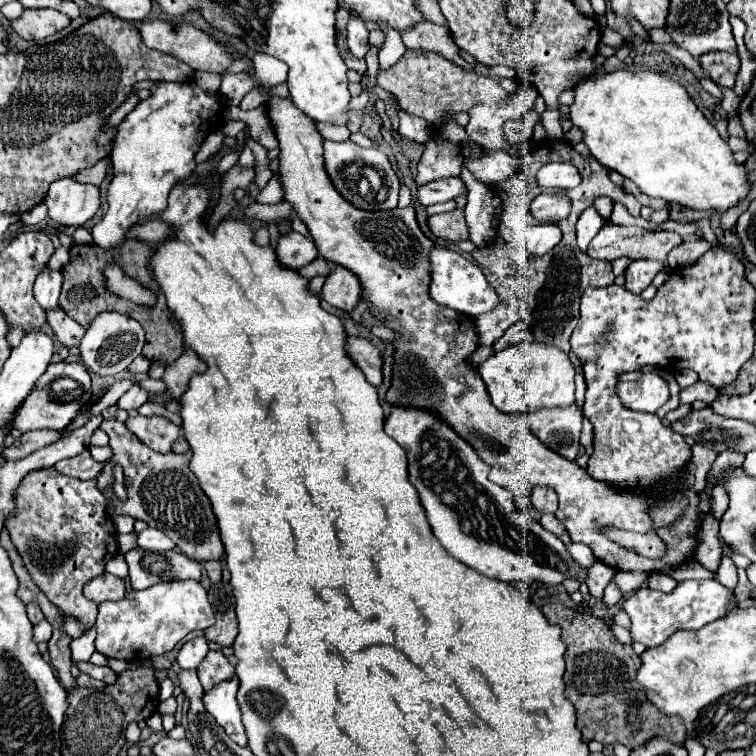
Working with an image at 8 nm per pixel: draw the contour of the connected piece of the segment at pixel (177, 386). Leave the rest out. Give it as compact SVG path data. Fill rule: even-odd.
M184 349L182 357L172 363L170 367L166 367L166 373L162 377L162 381L166 383L166 393L170 399L178 399L186 387L188 387L188 381L194 373L202 373L206 367L204 363L196 357L194 351L190 349Z

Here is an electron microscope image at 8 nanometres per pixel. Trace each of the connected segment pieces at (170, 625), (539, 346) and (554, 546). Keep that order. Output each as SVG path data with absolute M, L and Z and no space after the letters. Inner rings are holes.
M170 581L170 583L158 583L154 587L148 587L144 591L130 591L124 601L106 601L98 607L98 619L96 619L96 651L100 651L106 657L114 657L114 659L150 659L156 655L164 655L168 651L172 651L188 633L196 631L196 629L206 629L210 625L214 625L214 611L212 605L208 601L208 593L206 589L198 583L198 581Z
M518 343L492 353L480 367L488 395L502 413L528 415L538 409L566 407L574 403L574 367L564 351L546 343Z
M396 405L396 407L392 407L392 413L388 415L388 419L384 421L384 431L406 451L410 483L418 491L420 503L426 511L426 519L432 527L434 537L442 543L442 547L452 557L456 557L464 565L484 573L490 579L498 579L498 581L506 581L506 583L528 581L528 579L542 581L550 587L564 585L564 581L568 581L568 579L578 579L580 583L586 583L588 569L578 565L572 559L566 545L556 535L546 531L530 515L518 511L510 489L490 483L490 479L488 479L490 465L484 465L484 461L480 461L476 449L472 449L472 445L468 445L468 441L464 441L460 435L456 435L456 431L450 429L450 425L444 423L436 413L432 413L428 409Z

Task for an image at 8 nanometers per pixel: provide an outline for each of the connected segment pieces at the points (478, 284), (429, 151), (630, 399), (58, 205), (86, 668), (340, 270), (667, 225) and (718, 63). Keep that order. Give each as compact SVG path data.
M432 247L428 253L428 263L430 263L430 297L436 303L450 307L458 313L464 313L468 317L476 317L480 313L486 313L500 303L498 295L494 293L494 289L486 281L482 269L478 265L474 265L472 261L464 259L458 251Z
M430 137L424 143L426 151L418 163L418 175L416 175L416 183L424 185L426 181L432 179L440 179L440 177L456 177L460 175L462 169L462 155L458 155L460 151L454 149L454 145L448 145L442 141L442 137Z
M642 373L636 381L618 381L616 393L624 407L646 413L656 413L670 397L668 383L656 373Z
M58 179L50 185L44 199L48 217L60 225L80 227L100 207L100 189L94 185L82 185L74 179Z
M76 663L76 667L82 671L82 673L88 673L90 677L98 679L98 681L104 681L104 683L112 683L118 679L118 675L110 669L110 667L96 667L92 663Z
M336 265L332 269L332 273L328 275L320 295L330 305L352 311L360 299L360 293L362 293L360 279L356 275L352 275L350 269Z
M668 219L668 221L664 221L660 227L654 227L647 229L648 231L674 231L679 234L681 234L681 237L685 241L689 240L696 240L696 232L700 230L700 228L697 228L696 223L680 223L671 221Z
M716 51L716 53L706 53L704 57L700 57L700 65L716 85L730 89L740 69L740 59L736 53Z

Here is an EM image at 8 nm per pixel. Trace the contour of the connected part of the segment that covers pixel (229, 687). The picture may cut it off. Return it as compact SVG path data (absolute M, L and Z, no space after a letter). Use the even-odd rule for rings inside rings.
M232 677L230 681L220 683L210 693L204 693L204 705L206 705L206 711L214 715L216 723L228 733L228 737L236 741L240 747L246 747L248 737L240 721L240 707L236 703L236 691L238 691L238 679Z

